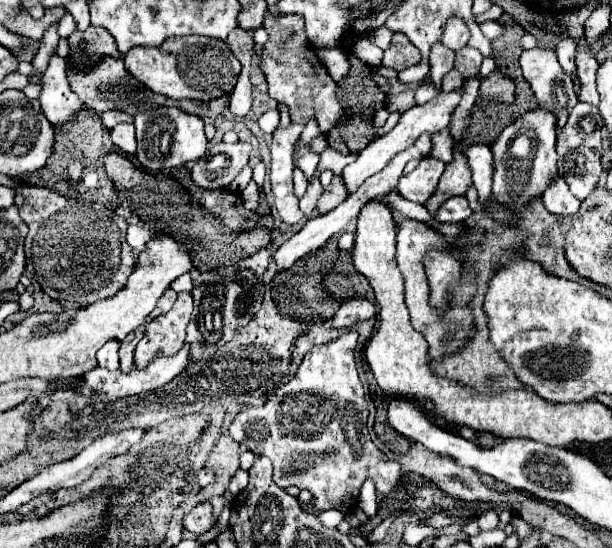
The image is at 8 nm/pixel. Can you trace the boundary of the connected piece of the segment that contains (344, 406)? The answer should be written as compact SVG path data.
M357 332L341 334L337 340L327 342L323 346L315 346L309 350L297 368L295 376L277 388L277 392L261 406L261 408L245 408L241 410L229 432L231 438L239 444L245 444L253 454L267 456L275 470L273 478L281 488L297 486L313 492L313 500L317 510L341 510L349 514L355 508L355 498L359 496L359 488L365 478L373 478L377 490L381 494L389 494L403 476L399 462L391 462L371 440L367 430L367 400L363 396L363 386L355 366L355 346Z

